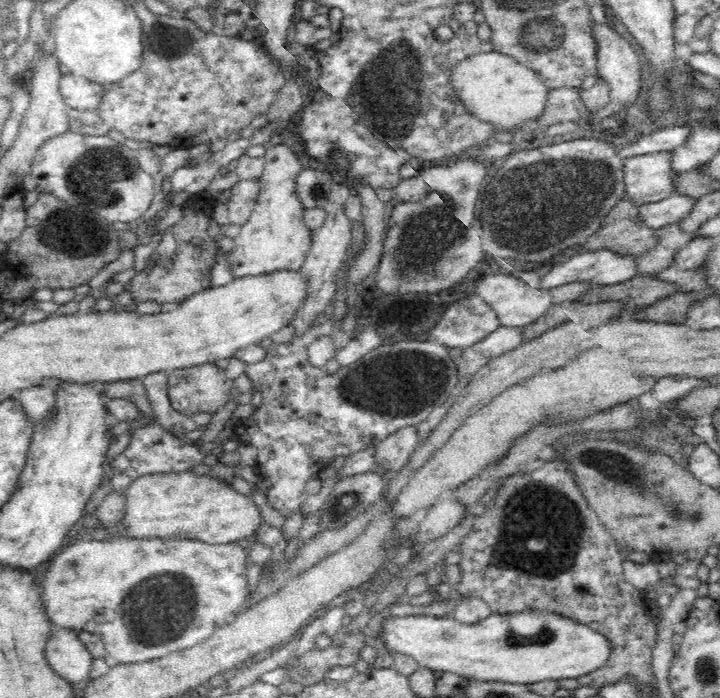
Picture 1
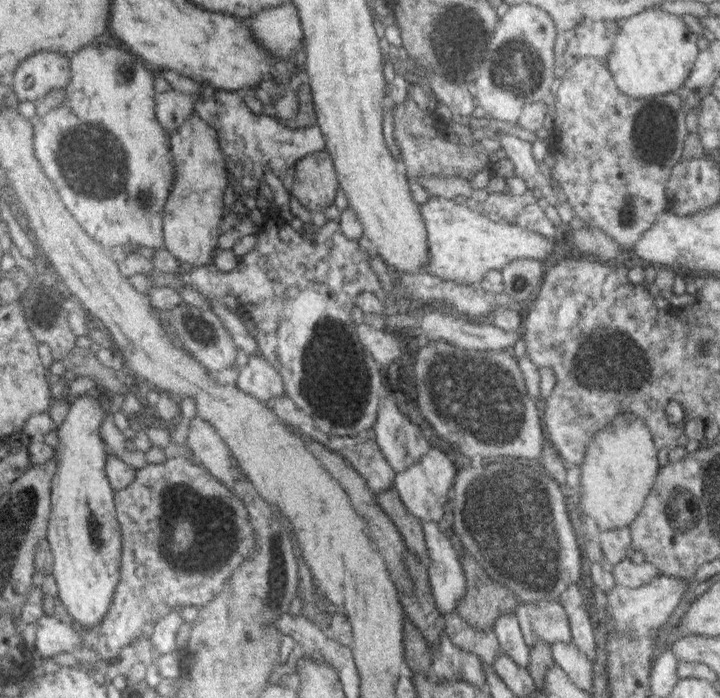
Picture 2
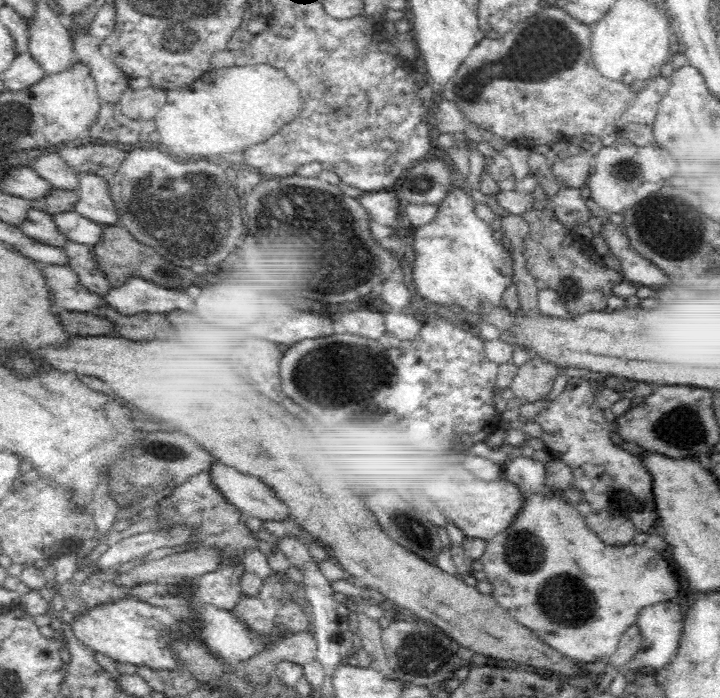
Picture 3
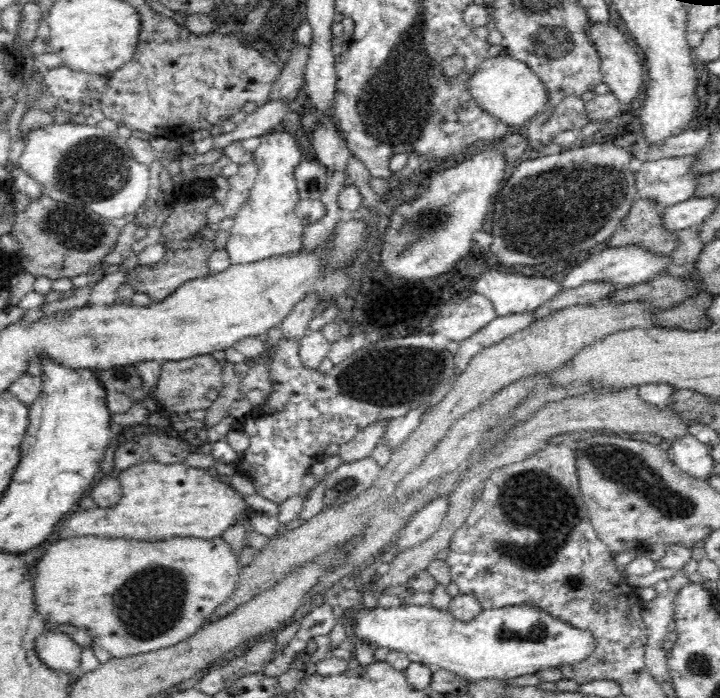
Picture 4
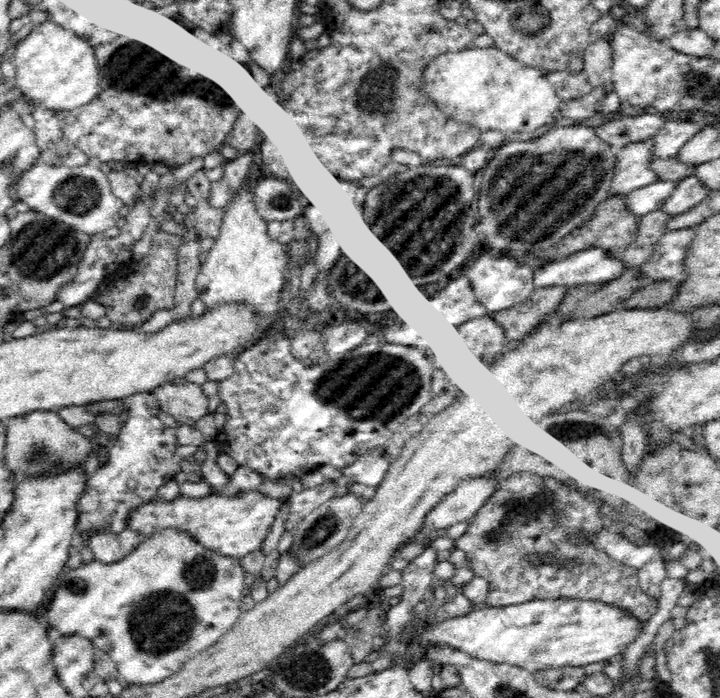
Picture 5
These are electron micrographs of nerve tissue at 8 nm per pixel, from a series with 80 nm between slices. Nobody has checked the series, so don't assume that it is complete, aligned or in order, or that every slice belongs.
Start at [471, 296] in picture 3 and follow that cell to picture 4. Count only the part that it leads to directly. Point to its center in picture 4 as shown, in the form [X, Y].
[266, 226]

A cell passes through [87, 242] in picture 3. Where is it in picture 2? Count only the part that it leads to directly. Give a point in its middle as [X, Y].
[507, 630]

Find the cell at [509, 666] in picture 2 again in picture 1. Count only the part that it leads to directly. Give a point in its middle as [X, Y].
[706, 207]

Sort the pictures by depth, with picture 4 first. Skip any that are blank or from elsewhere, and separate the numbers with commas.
4, 1, 2, 5, 3

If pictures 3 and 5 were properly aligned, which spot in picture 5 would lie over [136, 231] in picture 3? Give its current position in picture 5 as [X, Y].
[582, 209]

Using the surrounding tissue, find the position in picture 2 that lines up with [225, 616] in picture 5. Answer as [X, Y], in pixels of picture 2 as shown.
[103, 228]

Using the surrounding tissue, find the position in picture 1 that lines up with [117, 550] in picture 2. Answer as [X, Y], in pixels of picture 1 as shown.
[549, 614]

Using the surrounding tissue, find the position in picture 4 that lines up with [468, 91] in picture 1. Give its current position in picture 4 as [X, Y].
[476, 98]

